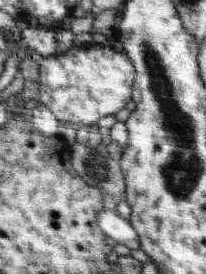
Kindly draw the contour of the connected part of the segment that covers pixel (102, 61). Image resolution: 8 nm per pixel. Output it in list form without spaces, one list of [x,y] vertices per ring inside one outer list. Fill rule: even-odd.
[[[110,44],[87,45],[83,49],[72,46],[60,55],[43,57],[38,65],[39,104],[45,105],[57,120],[88,127],[103,116],[116,115],[132,101],[135,69],[125,51],[117,51]]]

